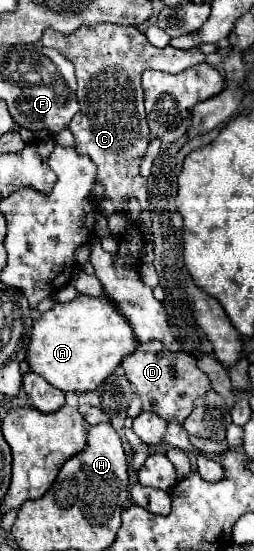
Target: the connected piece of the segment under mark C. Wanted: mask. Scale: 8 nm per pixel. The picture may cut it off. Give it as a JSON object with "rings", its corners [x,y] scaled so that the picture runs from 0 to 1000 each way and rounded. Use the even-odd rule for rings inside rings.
{"rings":[[[445,42],[319,49],[280,64],[240,64],[185,53],[161,78],[224,89],[295,118],[319,198],[280,216],[272,234],[295,249],[295,270],[335,274],[382,299],[382,328],[413,343],[406,358],[429,361],[461,383],[476,383],[516,358],[547,365],[559,381],[579,379],[583,330],[547,318],[547,299],[587,267],[594,241],[571,216],[555,136],[583,125],[705,132],[799,114],[807,100],[776,85],[736,93],[689,85],[602,85],[539,49]]]}

